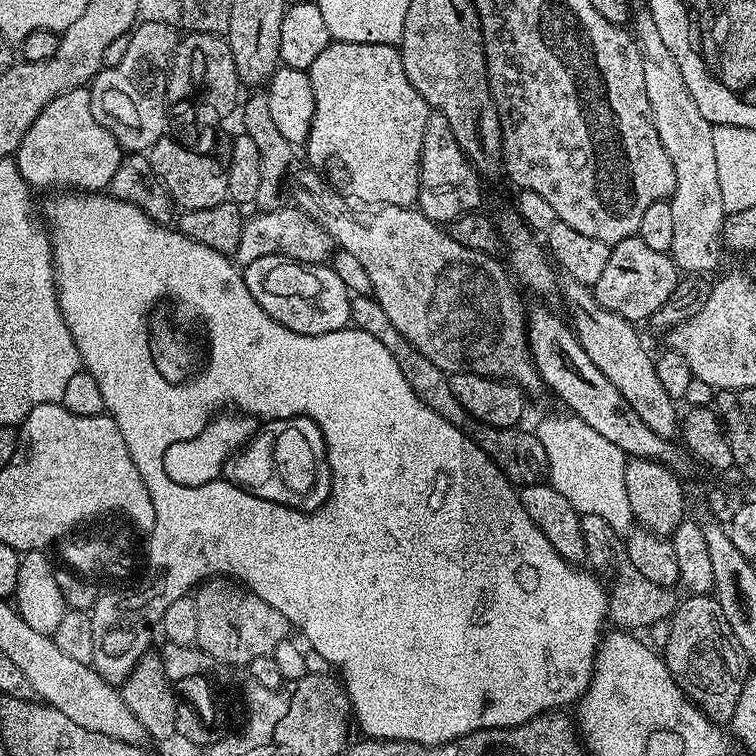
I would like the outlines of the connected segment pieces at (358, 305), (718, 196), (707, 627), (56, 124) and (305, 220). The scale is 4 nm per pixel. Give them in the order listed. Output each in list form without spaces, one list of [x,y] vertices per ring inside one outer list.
[[[371,294],[353,295],[350,314],[352,315],[351,323],[355,327],[374,334],[374,338],[378,338],[378,342],[382,342],[382,346],[386,346],[386,350],[390,350],[390,354],[394,354],[394,358],[398,362],[402,374],[406,374],[406,382],[410,382],[414,394],[418,394],[418,398],[422,402],[426,402],[426,406],[430,406],[430,410],[442,414],[442,418],[446,418],[446,422],[458,426],[458,430],[462,430],[469,440],[474,441],[502,469],[513,485],[539,484],[547,477],[546,450],[542,450],[542,442],[536,437],[535,431],[523,432],[523,427],[520,426],[492,428],[481,420],[475,420],[464,409],[462,402],[458,402],[458,398],[454,398],[449,373],[434,366],[434,362],[430,362],[430,358],[426,358],[419,350],[408,345],[406,338],[402,338],[402,334],[398,334],[398,330],[394,330],[390,318],[386,318],[386,310],[382,310],[382,306],[377,302],[375,296]]]
[[[641,10],[635,13],[634,39],[640,45],[642,58],[642,74],[646,78],[646,98],[650,98],[650,110],[654,118],[654,126],[658,130],[658,138],[662,138],[662,146],[666,146],[666,154],[670,154],[670,162],[674,162],[676,185],[670,197],[670,210],[674,221],[674,242],[670,253],[672,261],[684,274],[709,274],[720,264],[720,248],[724,235],[726,209],[722,202],[722,186],[718,183],[718,161],[714,155],[714,125],[705,118],[702,110],[686,90],[686,78],[682,78],[682,70],[678,70],[678,62],[666,42],[662,42],[662,34],[658,34],[658,26],[654,26],[651,12]]]
[[[689,595],[684,599],[677,603],[670,617],[668,641],[662,647],[662,655],[670,674],[688,699],[715,724],[724,726],[731,721],[734,710],[738,710],[738,697],[742,695],[746,679],[744,654],[715,595]]]
[[[87,87],[75,88],[70,90],[66,94],[62,94],[58,98],[54,98],[50,101],[46,107],[42,110],[42,114],[38,114],[38,118],[34,118],[34,122],[30,126],[30,130],[26,130],[26,134],[22,138],[20,147],[16,149],[14,153],[14,159],[18,170],[22,174],[24,181],[28,183],[29,189],[37,190],[36,188],[56,188],[52,190],[79,190],[82,192],[100,192],[101,190],[107,189],[109,182],[114,178],[114,170],[118,170],[122,159],[122,149],[114,138],[112,129],[102,126],[94,118],[92,113],[92,94]]]
[[[285,206],[269,212],[260,210],[255,214],[257,216],[249,215],[244,221],[242,238],[238,238],[238,250],[234,254],[237,265],[246,266],[267,256],[284,256],[300,264],[327,265],[331,261],[334,245],[330,234],[314,218],[301,212],[299,207]]]

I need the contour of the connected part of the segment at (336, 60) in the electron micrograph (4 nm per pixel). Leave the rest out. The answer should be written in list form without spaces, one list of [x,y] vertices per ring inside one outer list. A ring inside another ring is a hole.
[[[338,40],[328,44],[306,71],[314,86],[314,122],[306,145],[308,160],[317,168],[313,169],[337,192],[361,205],[413,207],[418,198],[422,133],[430,109],[422,94],[410,86],[399,47]]]

